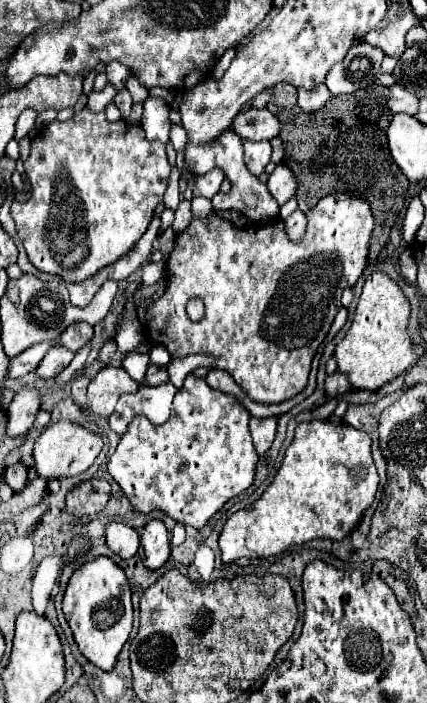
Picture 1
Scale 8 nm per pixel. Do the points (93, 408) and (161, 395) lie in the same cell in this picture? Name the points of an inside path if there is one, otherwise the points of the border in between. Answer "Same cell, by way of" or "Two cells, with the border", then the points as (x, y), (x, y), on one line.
Two cells, with the border (108, 418), (112, 417), (113, 411), (115, 411), (115, 407), (116, 404), (119, 402), (119, 399), (124, 394), (136, 393), (140, 389), (140, 386)

